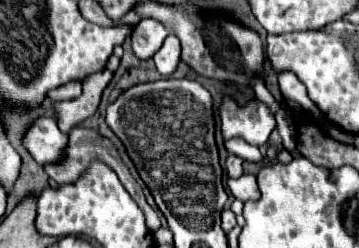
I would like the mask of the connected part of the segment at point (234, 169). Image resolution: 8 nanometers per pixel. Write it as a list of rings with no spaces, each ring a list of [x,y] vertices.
[[[229,154],[225,170],[229,172],[231,178],[239,178],[243,174],[243,160],[239,156],[235,156],[235,154]]]

